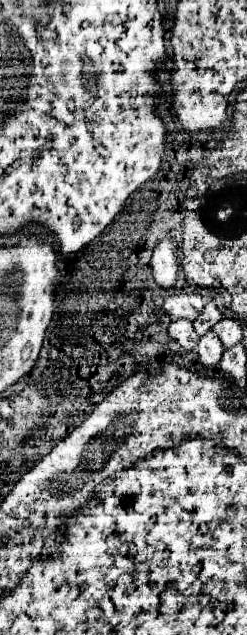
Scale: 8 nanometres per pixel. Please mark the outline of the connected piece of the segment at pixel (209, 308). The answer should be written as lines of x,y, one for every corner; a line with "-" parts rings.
208,301
206,307
204,307
204,311
200,313
198,321
194,321
194,329
196,329
198,335
204,335
206,331
210,331
222,319
224,319
224,315
218,311
218,307
214,305
214,301

